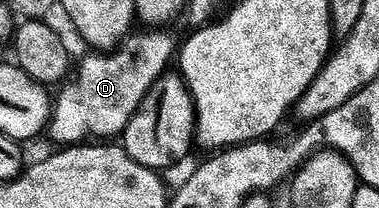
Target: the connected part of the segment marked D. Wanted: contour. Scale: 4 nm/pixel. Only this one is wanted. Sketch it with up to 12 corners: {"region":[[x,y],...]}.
{"region":[[165,29],[89,53],[56,92],[59,145],[121,137],[179,51]]}

